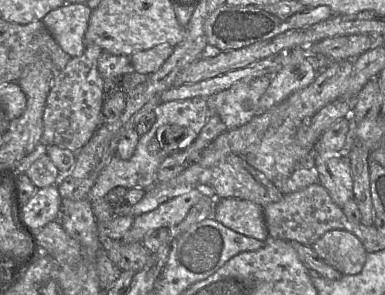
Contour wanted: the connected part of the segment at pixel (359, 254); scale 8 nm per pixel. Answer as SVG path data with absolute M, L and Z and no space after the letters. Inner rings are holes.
M331 230L312 244L317 256L339 271L342 275L361 272L367 252L361 241L344 230Z

